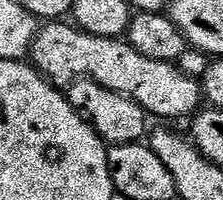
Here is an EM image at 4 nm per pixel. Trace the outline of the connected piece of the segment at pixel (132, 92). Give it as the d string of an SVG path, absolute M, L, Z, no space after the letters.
M47 22L34 38L33 66L51 83L66 85L75 77L94 79L121 95L135 99L145 109L147 116L159 115L162 119L182 119L185 115L190 117L203 106L204 92L201 82L191 75L185 75L181 67L144 57L144 53L136 50L125 38L96 37L77 25L67 23Z

